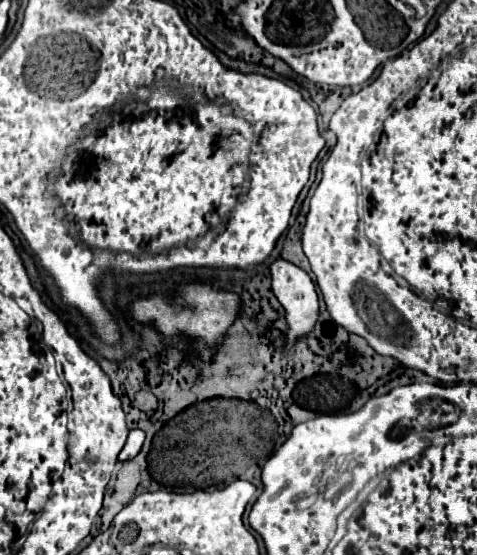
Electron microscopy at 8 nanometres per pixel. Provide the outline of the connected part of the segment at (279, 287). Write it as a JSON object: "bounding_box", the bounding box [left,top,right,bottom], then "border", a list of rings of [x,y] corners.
{"bounding_box":[271,260,319,350],"border":[[[275,260],[271,264],[271,288],[277,296],[277,300],[281,302],[281,306],[285,308],[285,320],[287,320],[287,332],[285,332],[285,350],[289,350],[297,338],[307,336],[317,320],[319,320],[319,298],[315,292],[315,284],[311,282],[309,274],[305,270],[301,270],[299,266],[287,262],[287,260]]]}

